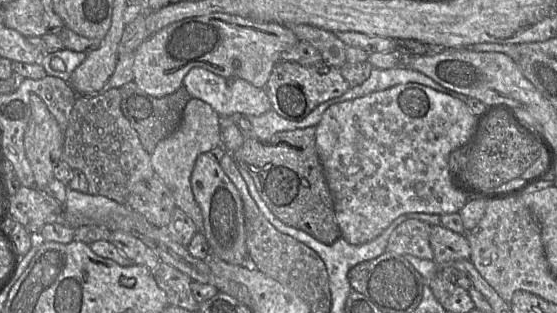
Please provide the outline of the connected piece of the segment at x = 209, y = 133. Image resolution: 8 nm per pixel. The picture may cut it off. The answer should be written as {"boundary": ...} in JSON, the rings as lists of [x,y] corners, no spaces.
{"boundary":[[[191,98],[183,111],[182,121],[177,130],[161,140],[150,154],[151,165],[157,177],[170,190],[176,207],[183,210],[195,223],[198,231],[203,226],[201,209],[194,199],[190,177],[197,157],[209,152],[220,143],[220,116],[206,102]]]}

